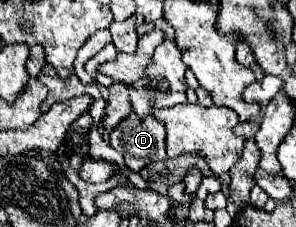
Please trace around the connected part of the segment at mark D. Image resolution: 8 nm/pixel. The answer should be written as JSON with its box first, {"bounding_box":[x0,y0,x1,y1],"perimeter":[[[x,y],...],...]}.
{"bounding_box":[110,112,166,172],"perimeter":[[[134,112],[110,132],[110,146],[124,156],[126,166],[134,172],[152,162],[166,160],[164,140],[166,130],[162,122],[154,116],[138,118]]]}

